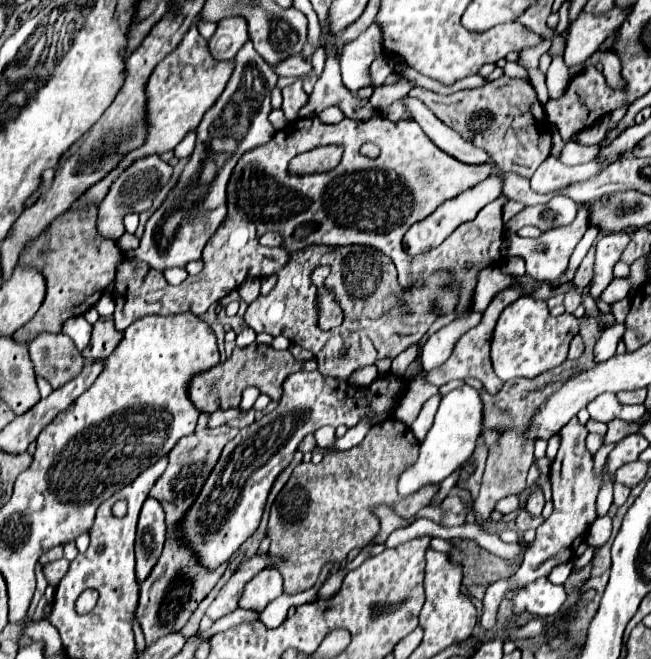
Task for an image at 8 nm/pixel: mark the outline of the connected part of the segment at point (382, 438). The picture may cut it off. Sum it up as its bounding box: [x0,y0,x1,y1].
[267,418,439,594]

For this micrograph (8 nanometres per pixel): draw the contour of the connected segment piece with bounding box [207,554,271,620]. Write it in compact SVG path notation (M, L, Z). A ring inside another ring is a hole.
M267 554L249 558L249 560L229 578L229 582L221 588L221 592L217 594L217 598L213 600L213 604L207 608L207 616L209 616L211 620L219 620L219 618L227 616L229 612L237 610L245 584L247 584L257 572L261 572L263 568L267 568L269 562L271 562L271 558L269 558Z

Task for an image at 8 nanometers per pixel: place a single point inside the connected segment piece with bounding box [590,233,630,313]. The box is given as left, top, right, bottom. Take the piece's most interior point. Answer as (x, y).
(608, 251)

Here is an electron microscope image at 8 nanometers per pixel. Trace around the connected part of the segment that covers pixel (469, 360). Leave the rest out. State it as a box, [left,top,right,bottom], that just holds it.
[427,286,523,394]

